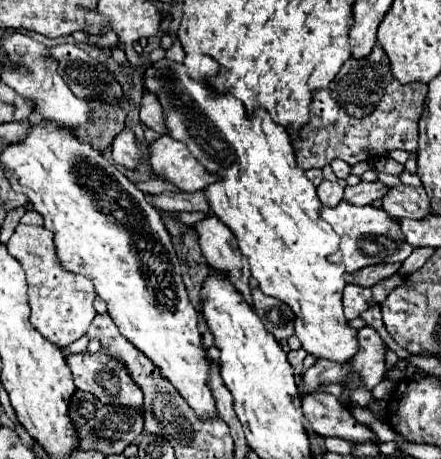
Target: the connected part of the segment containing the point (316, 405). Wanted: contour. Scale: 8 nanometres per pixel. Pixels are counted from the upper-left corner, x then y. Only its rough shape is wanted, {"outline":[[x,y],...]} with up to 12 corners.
{"outline":[[329,393],[305,395],[303,415],[323,437],[377,437]]}

